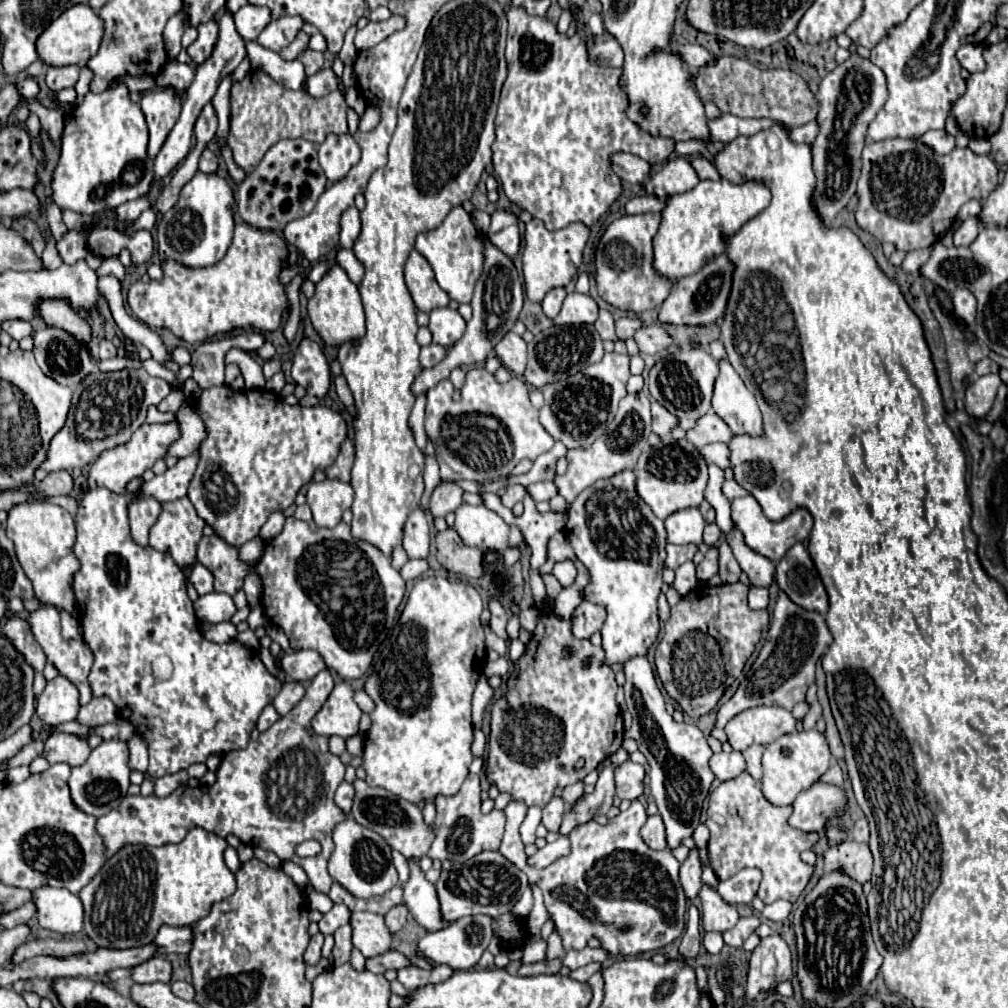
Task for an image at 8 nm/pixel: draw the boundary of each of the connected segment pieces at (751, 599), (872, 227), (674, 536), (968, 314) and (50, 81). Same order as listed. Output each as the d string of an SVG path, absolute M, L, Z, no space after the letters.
M752 585L748 593L748 603L752 609L764 609L764 587Z
M884 139L878 143L866 143L862 151L862 167L858 179L858 207L854 211L858 227L870 231L878 241L894 243L900 251L912 251L930 247L954 225L958 209L970 199L986 199L998 185L998 167L988 155L976 155L974 151L952 151L948 155L936 155L932 147L920 143L920 139Z
M696 507L676 511L666 519L668 543L674 543L674 545L688 545L688 543L700 545L704 525L706 525L706 521L702 519L702 515Z
M956 289L952 295L952 303L954 303L954 313L956 317L960 317L968 327L974 325L974 317L976 317L976 299L968 289Z
M68 65L68 67L48 67L46 73L46 85L50 91L58 93L66 87L74 87L78 81L78 65Z

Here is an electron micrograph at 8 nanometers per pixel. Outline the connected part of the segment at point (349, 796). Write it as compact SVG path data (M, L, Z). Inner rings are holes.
M342 781L342 783L338 785L338 789L336 789L336 805L338 805L344 813L350 813L352 803L354 803L354 787L352 787L352 783Z

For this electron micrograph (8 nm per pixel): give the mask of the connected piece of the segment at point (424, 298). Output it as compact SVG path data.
M416 249L408 257L404 273L406 273L406 287L412 295L418 311L430 313L432 309L448 307L448 303L450 303L448 293L440 289L430 263Z

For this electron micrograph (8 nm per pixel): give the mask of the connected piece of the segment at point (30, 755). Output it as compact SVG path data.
M32 741L28 745L24 745L12 759L8 759L8 767L16 767L16 765L30 765L30 761L42 753L44 743L42 741Z

